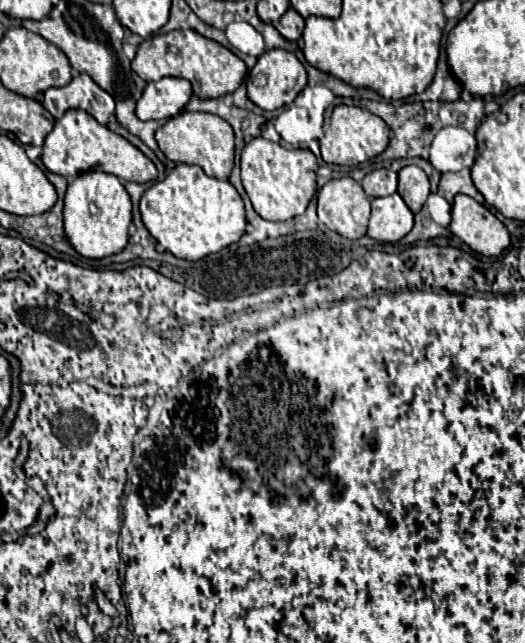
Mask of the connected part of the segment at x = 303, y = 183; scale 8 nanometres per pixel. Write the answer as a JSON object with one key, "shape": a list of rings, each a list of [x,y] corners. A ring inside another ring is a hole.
{"shape":[[[264,137],[246,143],[240,159],[242,183],[254,211],[266,221],[288,221],[302,215],[316,193],[316,157],[310,149],[284,149]]]}

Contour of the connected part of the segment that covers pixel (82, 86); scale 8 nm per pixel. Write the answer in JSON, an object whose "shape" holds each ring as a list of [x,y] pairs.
{"shape":[[[86,73],[76,75],[64,87],[44,91],[42,105],[54,119],[60,119],[68,109],[84,109],[100,125],[108,125],[108,117],[115,112],[114,99],[104,89],[100,89]]]}

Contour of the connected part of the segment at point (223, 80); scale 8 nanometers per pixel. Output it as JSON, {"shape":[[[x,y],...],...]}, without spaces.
{"shape":[[[170,31],[164,35],[154,35],[144,39],[138,45],[136,59],[132,69],[144,81],[158,81],[162,77],[182,77],[192,83],[192,91],[200,99],[218,99],[226,93],[234,93],[246,77],[246,65],[224,45],[202,37],[200,33],[188,31]]]}

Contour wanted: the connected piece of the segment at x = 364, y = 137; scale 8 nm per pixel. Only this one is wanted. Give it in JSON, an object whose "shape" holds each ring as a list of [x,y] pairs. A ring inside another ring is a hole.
{"shape":[[[338,105],[332,113],[330,127],[324,133],[324,139],[320,139],[320,151],[322,159],[332,165],[358,165],[364,163],[376,155],[380,155],[388,147],[390,139],[390,127],[374,113],[362,109],[362,107],[348,107]]]}

